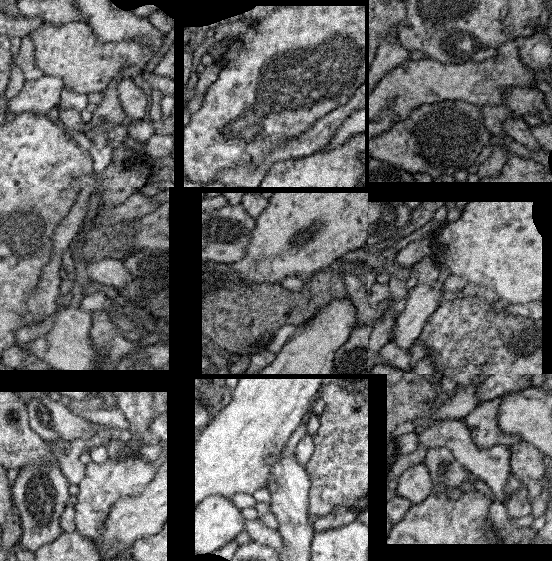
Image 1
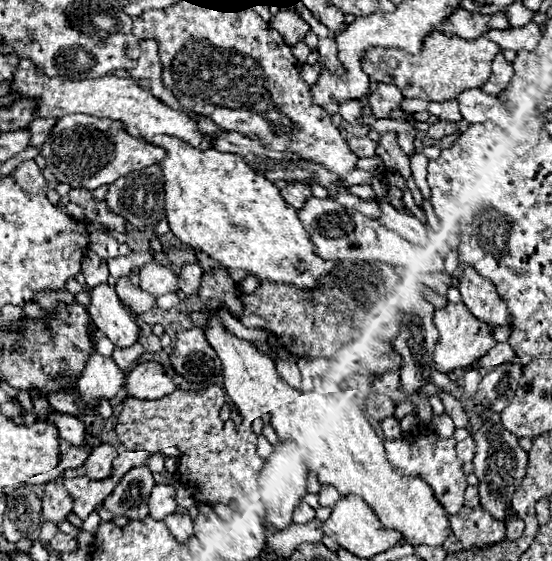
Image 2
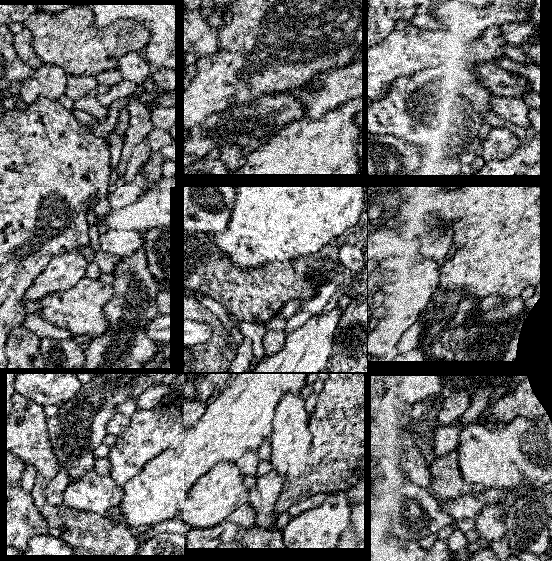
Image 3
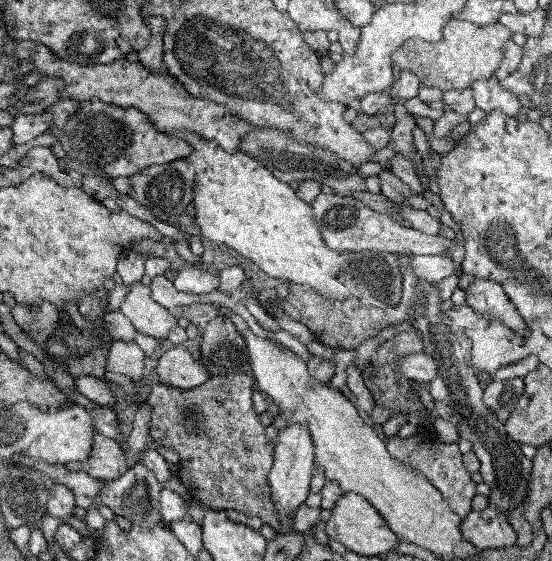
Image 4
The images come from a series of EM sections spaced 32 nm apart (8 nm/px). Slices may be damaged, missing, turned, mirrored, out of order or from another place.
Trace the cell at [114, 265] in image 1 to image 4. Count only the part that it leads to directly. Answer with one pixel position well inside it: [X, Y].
[436, 268]

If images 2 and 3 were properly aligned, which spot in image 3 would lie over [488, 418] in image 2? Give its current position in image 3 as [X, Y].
[97, 390]

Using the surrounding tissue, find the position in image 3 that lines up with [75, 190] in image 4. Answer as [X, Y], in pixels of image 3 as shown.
[493, 163]

